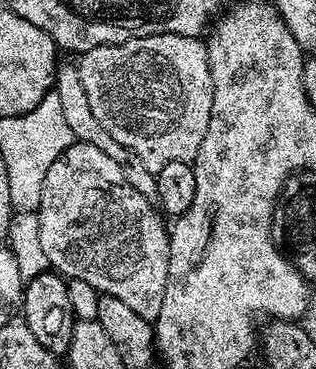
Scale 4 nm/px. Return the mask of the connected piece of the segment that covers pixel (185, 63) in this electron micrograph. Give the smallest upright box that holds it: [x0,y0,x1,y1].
[76,34,214,175]

